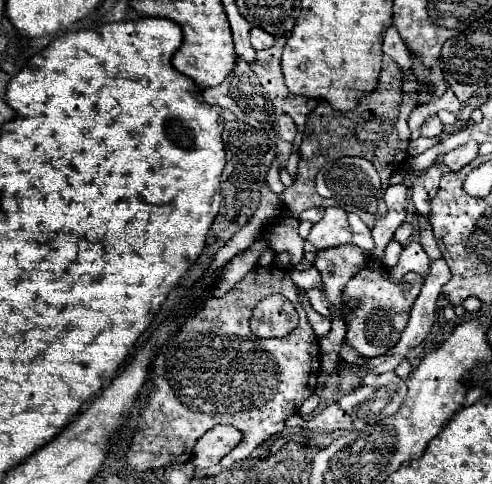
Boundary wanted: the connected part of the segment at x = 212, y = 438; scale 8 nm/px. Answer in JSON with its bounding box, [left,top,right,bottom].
[192,425,242,467]

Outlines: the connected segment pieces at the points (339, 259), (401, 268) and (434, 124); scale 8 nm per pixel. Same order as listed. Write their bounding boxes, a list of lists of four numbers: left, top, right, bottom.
[[316,245,370,307],[390,241,430,279],[420,117,444,137]]

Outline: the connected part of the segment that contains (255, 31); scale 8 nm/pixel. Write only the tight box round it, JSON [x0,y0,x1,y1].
[250,27,274,51]

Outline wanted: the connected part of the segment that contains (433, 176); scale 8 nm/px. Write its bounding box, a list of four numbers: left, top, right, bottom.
[412,167,442,219]

